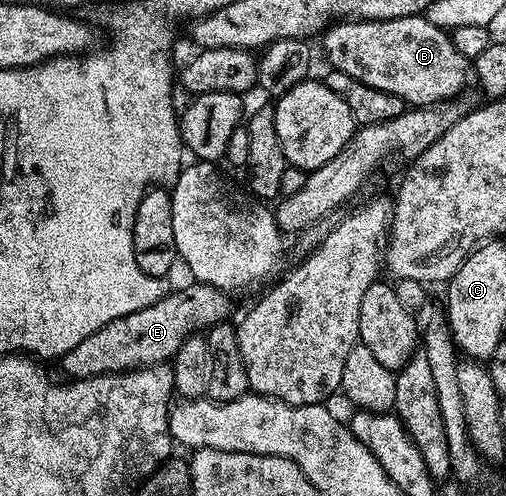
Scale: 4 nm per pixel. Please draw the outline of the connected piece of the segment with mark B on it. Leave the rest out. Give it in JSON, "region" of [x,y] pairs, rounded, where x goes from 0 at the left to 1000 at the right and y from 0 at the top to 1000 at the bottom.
{"region":[[[846,32],[781,36],[731,44],[725,40],[672,40],[638,63],[640,109],[658,133],[658,143],[692,151],[711,165],[731,169],[759,185],[787,194],[808,216],[854,216],[870,206],[899,200],[929,161],[929,125],[899,95],[895,71],[874,54],[860,52]]]}

